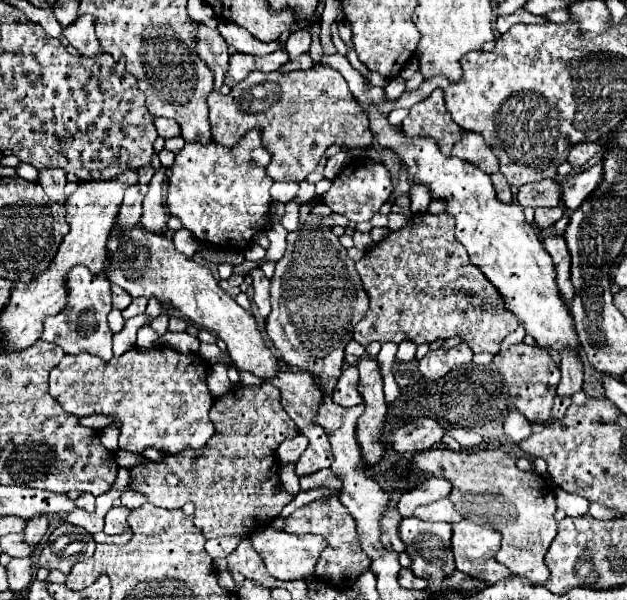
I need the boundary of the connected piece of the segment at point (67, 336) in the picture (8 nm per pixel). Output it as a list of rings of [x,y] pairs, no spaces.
[[[81,266],[71,268],[67,272],[65,280],[67,280],[67,288],[69,288],[67,306],[57,316],[45,318],[41,340],[61,346],[65,354],[89,352],[89,354],[95,354],[95,356],[103,358],[105,362],[109,362],[113,358],[113,350],[111,350],[113,332],[107,326],[107,314],[113,308],[109,280],[105,280],[105,276],[101,276],[101,272],[93,274],[93,272],[89,272],[89,268],[81,268]]]

